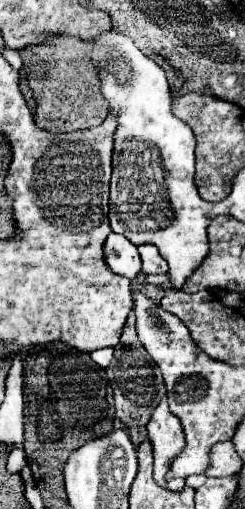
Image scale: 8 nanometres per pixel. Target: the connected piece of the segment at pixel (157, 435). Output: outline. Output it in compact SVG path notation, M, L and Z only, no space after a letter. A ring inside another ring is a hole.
M162 399L148 423L148 439L154 447L154 481L168 491L182 491L184 479L170 477L170 461L186 447L182 425L176 415L170 413L168 401Z

